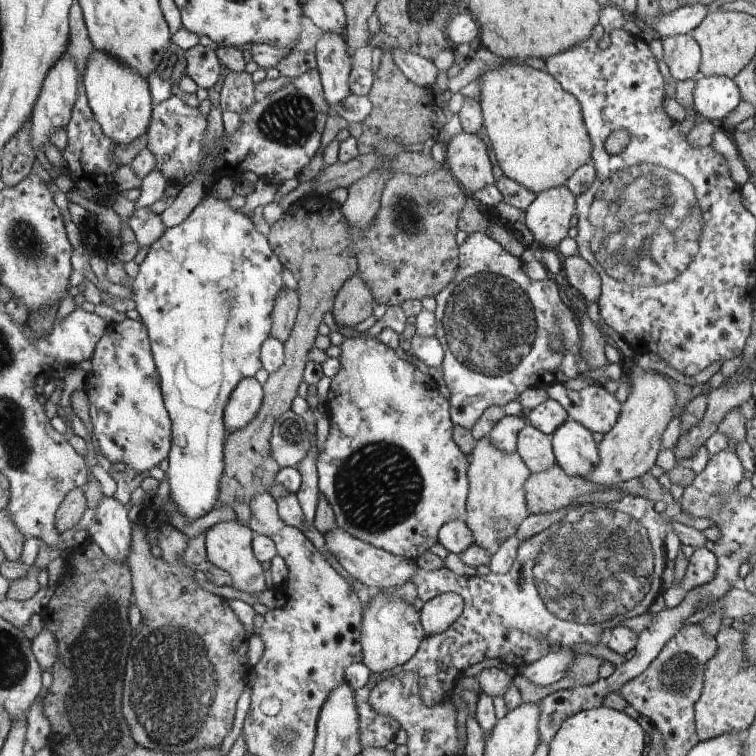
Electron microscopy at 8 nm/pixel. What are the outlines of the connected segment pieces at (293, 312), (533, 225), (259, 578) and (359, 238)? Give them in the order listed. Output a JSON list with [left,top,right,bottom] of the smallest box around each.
[[272,288,299,344],[526,186,574,249],[205,520,267,596],[350,166,472,307]]

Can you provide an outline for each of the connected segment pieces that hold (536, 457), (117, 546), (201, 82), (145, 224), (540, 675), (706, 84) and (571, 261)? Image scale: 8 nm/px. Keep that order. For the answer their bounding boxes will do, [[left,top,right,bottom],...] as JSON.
[[517,425,557,473],[89,496,132,563],[185,44,222,89],[127,206,167,246],[518,650,573,687],[693,75,742,123],[563,256,601,303]]

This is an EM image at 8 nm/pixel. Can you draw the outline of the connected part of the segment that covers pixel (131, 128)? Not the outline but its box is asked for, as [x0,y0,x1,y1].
[83,50,152,146]

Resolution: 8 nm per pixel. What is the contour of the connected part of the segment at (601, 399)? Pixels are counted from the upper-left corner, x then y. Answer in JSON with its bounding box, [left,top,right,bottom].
[547,384,624,434]

